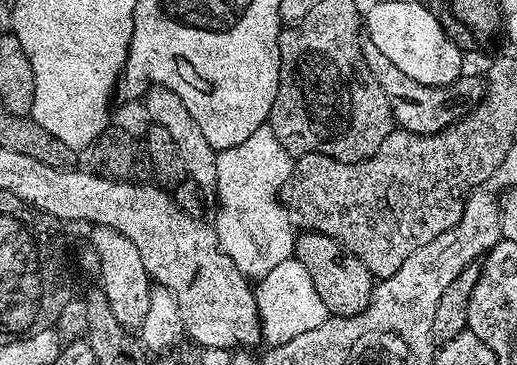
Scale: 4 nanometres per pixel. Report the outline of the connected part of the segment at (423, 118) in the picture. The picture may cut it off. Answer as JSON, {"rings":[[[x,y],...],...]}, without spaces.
{"rings":[[[366,42],[364,49],[365,64],[371,69],[371,77],[379,81],[393,110],[393,122],[402,131],[410,131],[416,135],[433,135],[445,127],[452,127],[463,111],[461,99],[474,98],[473,87],[465,83],[466,81],[458,81],[447,87],[428,87],[407,77],[407,73],[400,71],[388,57],[379,53],[379,49],[375,49],[373,43]]]}

